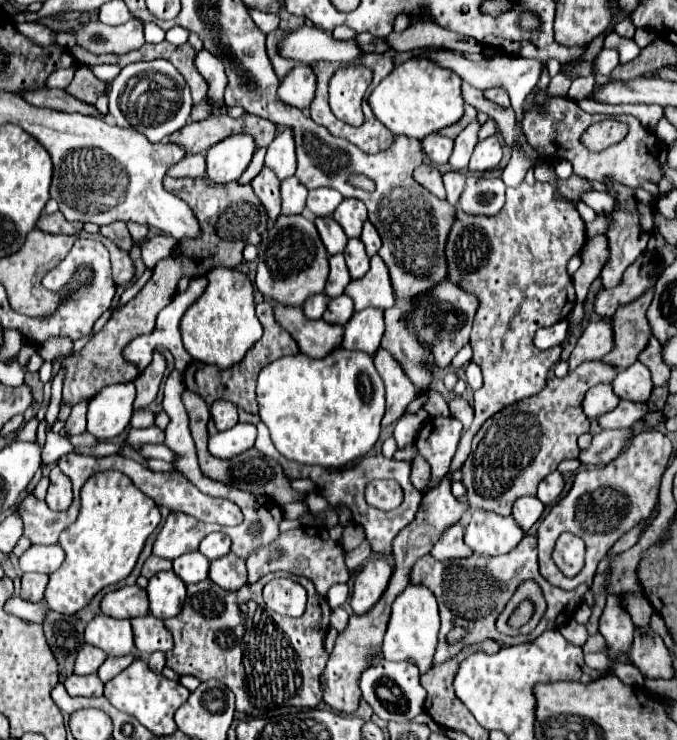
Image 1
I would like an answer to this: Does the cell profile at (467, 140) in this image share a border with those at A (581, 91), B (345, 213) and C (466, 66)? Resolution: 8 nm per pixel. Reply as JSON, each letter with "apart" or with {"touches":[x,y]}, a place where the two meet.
{"A":"apart","B":"apart","C":"apart"}

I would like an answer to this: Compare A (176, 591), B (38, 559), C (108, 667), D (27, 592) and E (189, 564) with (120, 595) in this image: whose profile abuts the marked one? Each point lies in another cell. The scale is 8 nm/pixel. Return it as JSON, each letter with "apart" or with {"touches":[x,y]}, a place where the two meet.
{"A":{"touches":[148,599]},"B":"apart","C":"apart","D":"apart","E":"apart"}

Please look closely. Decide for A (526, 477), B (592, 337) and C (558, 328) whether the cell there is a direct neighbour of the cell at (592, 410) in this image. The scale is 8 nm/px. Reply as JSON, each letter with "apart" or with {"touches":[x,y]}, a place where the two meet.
{"A":{"touches":[585,395]},"B":"apart","C":"apart"}

